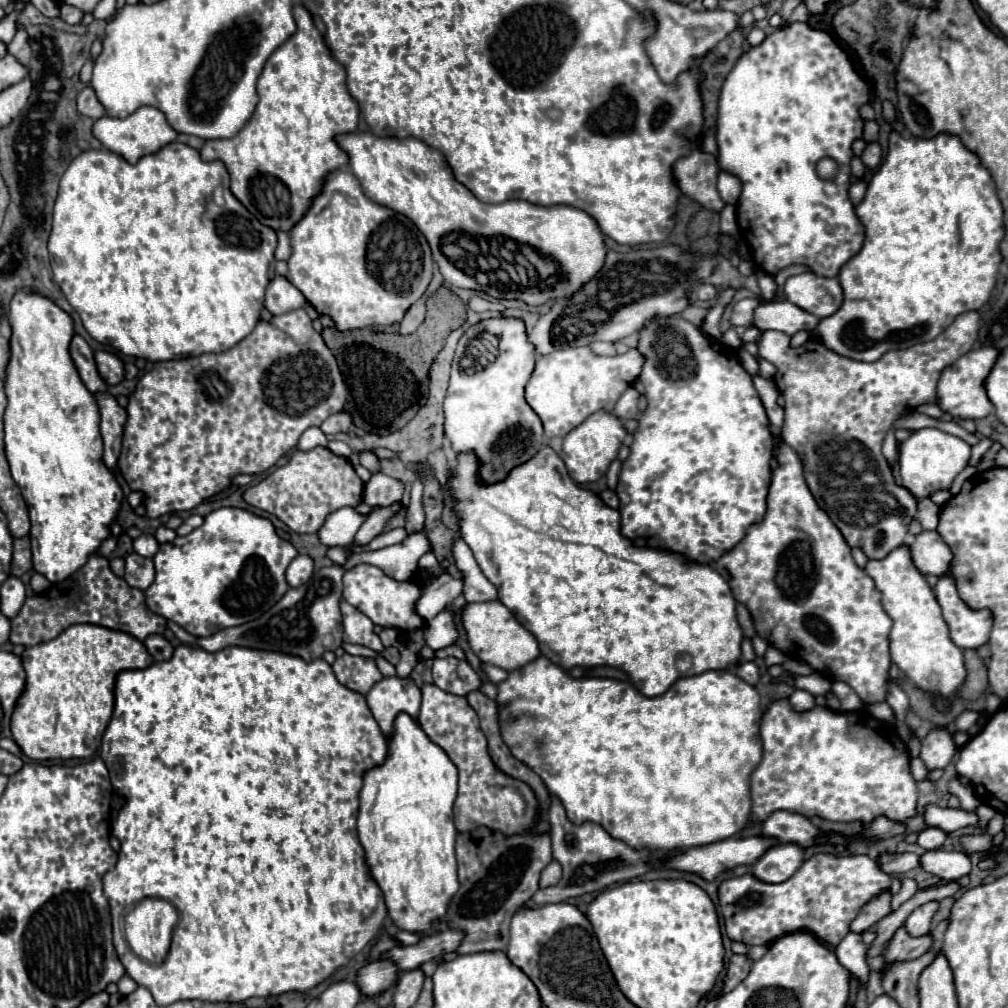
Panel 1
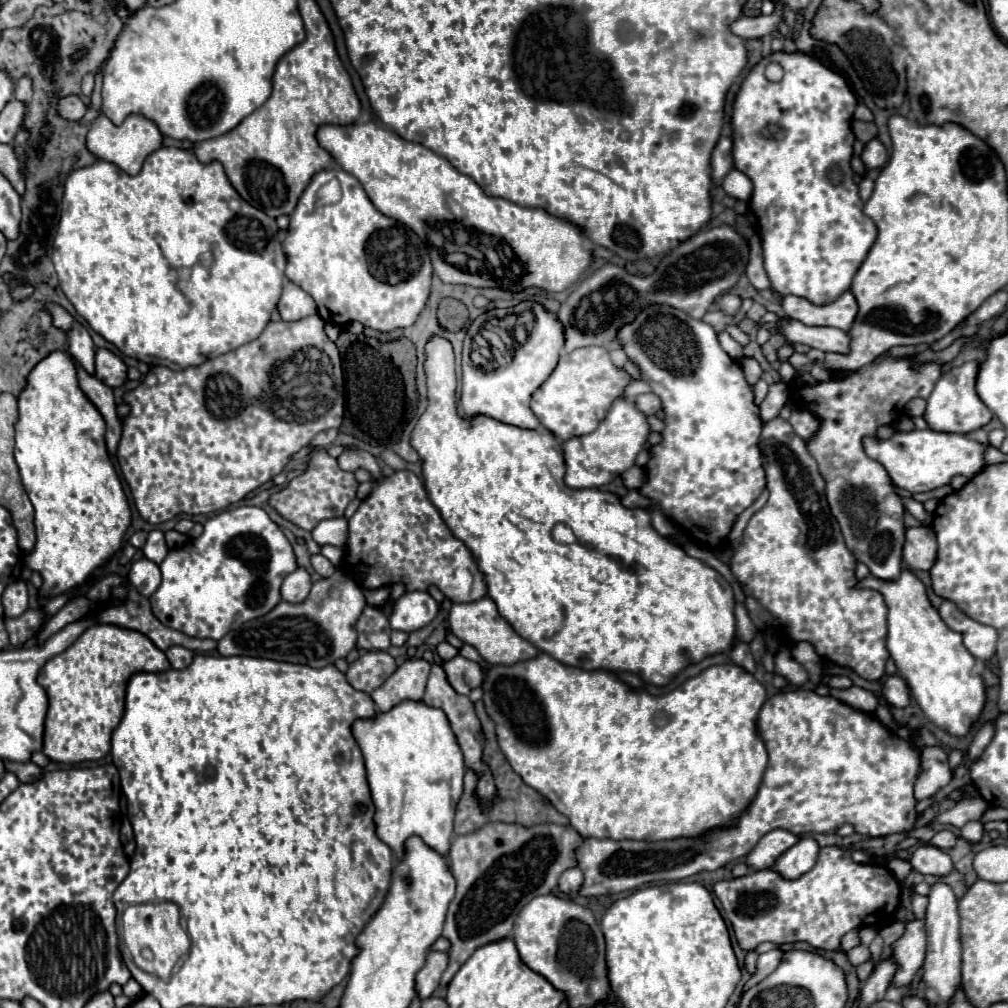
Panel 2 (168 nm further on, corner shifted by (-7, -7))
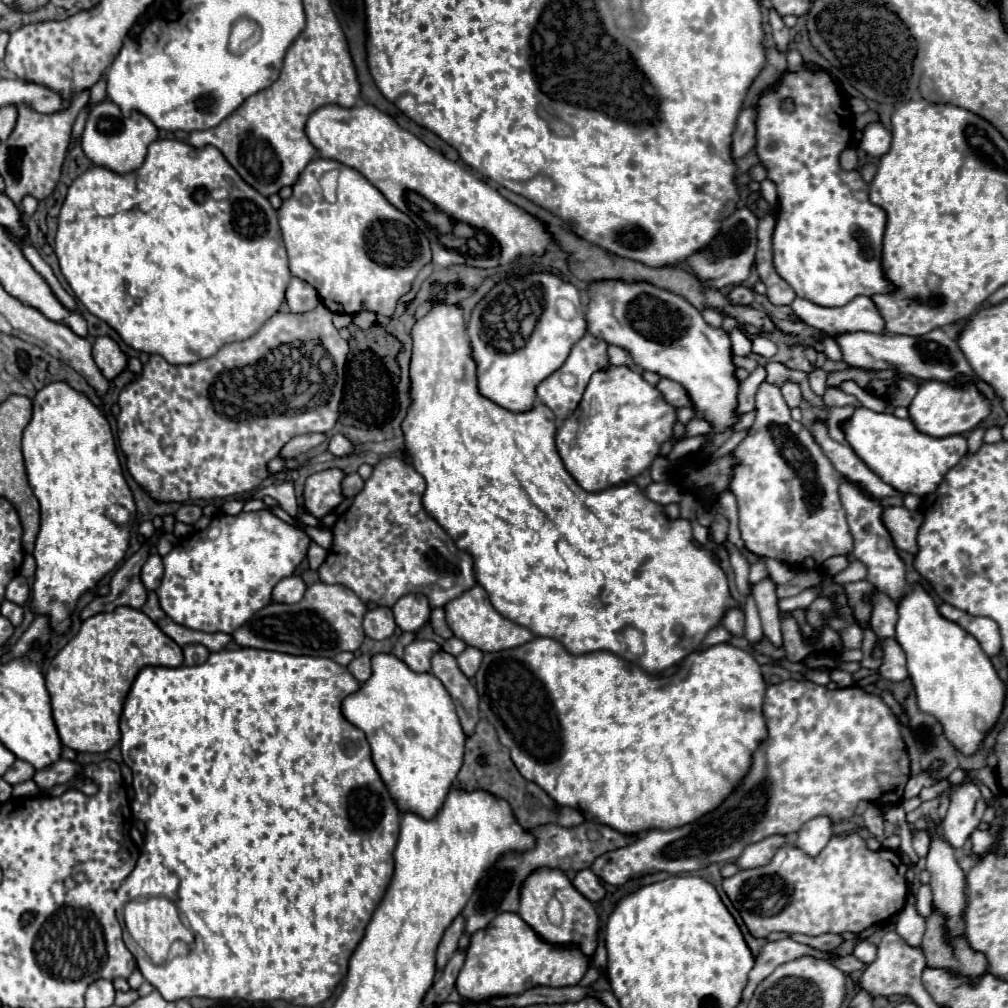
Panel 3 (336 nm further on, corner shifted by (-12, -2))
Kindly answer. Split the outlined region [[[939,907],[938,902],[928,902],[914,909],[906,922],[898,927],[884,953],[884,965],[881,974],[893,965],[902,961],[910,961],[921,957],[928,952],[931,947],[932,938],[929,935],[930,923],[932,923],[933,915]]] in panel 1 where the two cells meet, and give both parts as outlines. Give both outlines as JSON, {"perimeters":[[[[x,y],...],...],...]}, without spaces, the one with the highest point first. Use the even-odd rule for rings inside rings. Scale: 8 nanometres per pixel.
{"perimeters":[[[[928,902],[914,909],[906,918],[906,922],[903,923],[908,935],[921,937],[929,934],[930,923],[932,923],[932,917],[937,912],[938,907],[938,902]]],[[[904,924],[898,927],[897,931],[894,932],[892,938],[884,953],[884,965],[881,974],[885,974],[885,971],[893,965],[893,963],[898,963],[902,961],[910,961],[921,957],[924,953],[928,952],[929,947],[931,947],[932,938],[929,934],[921,937],[912,937],[908,935]]]]}

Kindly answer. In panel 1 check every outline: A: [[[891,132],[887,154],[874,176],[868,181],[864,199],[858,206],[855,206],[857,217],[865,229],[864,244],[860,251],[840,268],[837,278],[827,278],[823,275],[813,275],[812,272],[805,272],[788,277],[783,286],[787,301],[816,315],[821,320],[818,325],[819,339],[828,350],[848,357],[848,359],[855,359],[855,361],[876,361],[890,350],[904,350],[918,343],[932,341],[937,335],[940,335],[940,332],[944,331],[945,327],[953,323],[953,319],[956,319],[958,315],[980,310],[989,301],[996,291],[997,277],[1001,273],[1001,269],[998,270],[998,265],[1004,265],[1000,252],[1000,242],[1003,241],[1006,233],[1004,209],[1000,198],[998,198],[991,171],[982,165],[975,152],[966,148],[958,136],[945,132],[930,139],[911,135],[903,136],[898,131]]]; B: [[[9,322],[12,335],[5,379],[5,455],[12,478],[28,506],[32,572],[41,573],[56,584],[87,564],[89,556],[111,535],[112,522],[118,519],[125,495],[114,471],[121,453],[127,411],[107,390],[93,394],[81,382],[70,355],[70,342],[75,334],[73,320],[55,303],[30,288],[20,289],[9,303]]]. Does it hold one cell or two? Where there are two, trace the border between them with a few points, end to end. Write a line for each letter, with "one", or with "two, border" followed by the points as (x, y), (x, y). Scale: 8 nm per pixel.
A: two, border (837, 278), (842, 290), (843, 298), (841, 305), (833, 313), (820, 319)
B: two, border (94, 394), (100, 415), (102, 459), (113, 471)

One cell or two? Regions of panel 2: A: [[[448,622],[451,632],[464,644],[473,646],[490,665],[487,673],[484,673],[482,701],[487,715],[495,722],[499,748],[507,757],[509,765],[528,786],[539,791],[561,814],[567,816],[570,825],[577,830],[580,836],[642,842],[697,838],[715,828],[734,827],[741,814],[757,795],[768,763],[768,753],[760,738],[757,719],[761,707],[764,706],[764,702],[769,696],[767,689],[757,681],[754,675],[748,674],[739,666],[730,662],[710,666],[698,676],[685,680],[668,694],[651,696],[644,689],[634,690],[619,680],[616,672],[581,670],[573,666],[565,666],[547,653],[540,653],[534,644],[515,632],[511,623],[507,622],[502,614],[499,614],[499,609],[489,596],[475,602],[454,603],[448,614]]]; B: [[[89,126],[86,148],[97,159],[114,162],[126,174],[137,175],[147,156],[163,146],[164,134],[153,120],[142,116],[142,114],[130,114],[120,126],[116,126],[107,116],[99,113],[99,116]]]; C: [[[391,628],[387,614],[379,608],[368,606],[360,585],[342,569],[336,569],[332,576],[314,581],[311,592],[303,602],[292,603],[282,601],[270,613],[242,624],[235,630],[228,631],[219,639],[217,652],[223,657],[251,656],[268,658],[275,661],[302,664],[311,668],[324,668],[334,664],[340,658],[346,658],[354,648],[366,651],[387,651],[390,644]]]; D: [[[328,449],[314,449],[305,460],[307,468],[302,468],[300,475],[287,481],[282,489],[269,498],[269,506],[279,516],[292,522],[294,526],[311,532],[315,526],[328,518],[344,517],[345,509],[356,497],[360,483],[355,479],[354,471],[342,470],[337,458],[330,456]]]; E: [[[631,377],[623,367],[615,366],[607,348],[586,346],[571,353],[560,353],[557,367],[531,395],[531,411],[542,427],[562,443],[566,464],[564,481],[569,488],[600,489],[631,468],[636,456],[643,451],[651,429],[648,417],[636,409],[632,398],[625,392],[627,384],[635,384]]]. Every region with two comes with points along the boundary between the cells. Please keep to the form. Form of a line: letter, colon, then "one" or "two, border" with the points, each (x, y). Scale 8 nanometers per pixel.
A: two, border (539, 652), (531, 659), (517, 661), (510, 665), (498, 664), (490, 666)
B: one
C: two, border (367, 606), (360, 612), (354, 625), (357, 635), (355, 638), (356, 647)
D: one
E: two, border (626, 396), (619, 397), (591, 431), (571, 437), (562, 443)

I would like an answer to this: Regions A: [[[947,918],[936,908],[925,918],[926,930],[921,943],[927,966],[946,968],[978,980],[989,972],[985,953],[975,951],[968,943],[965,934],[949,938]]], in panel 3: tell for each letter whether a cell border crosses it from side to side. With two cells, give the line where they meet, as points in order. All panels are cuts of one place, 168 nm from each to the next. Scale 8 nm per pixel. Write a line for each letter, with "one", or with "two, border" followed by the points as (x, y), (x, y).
A: one

